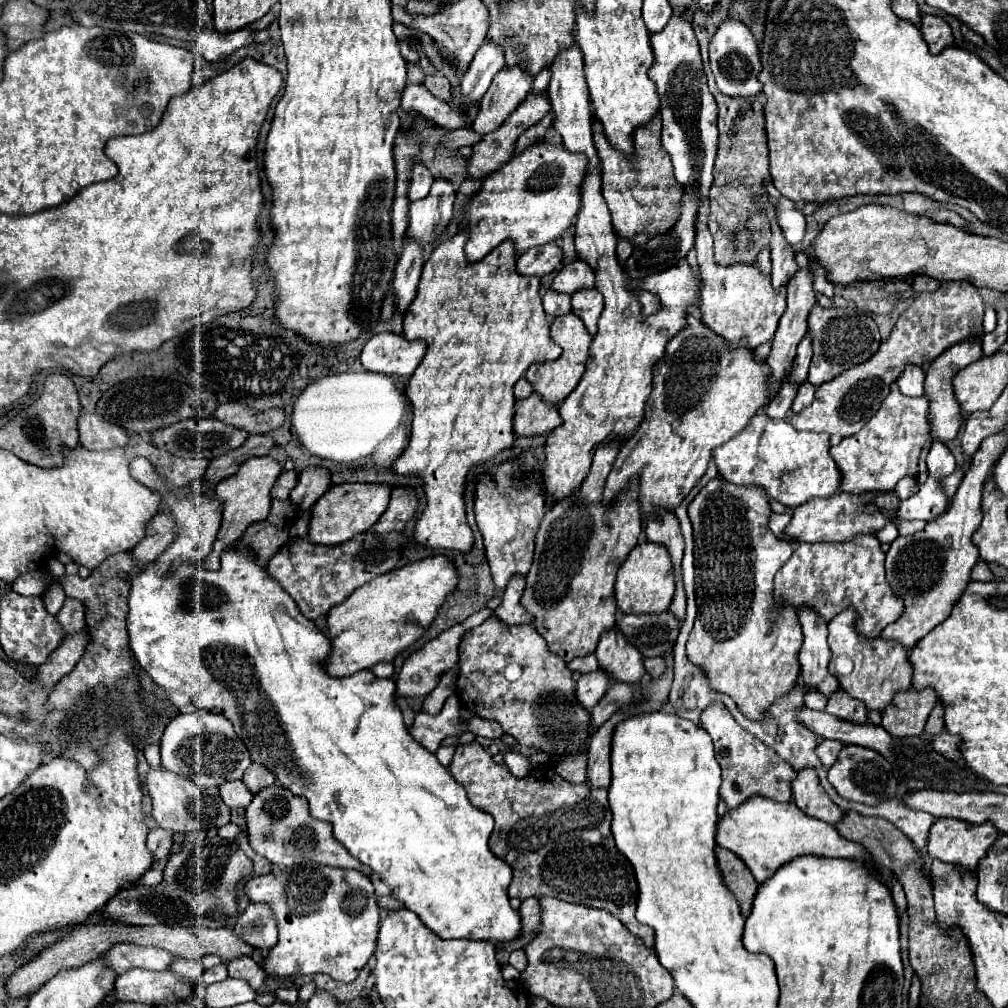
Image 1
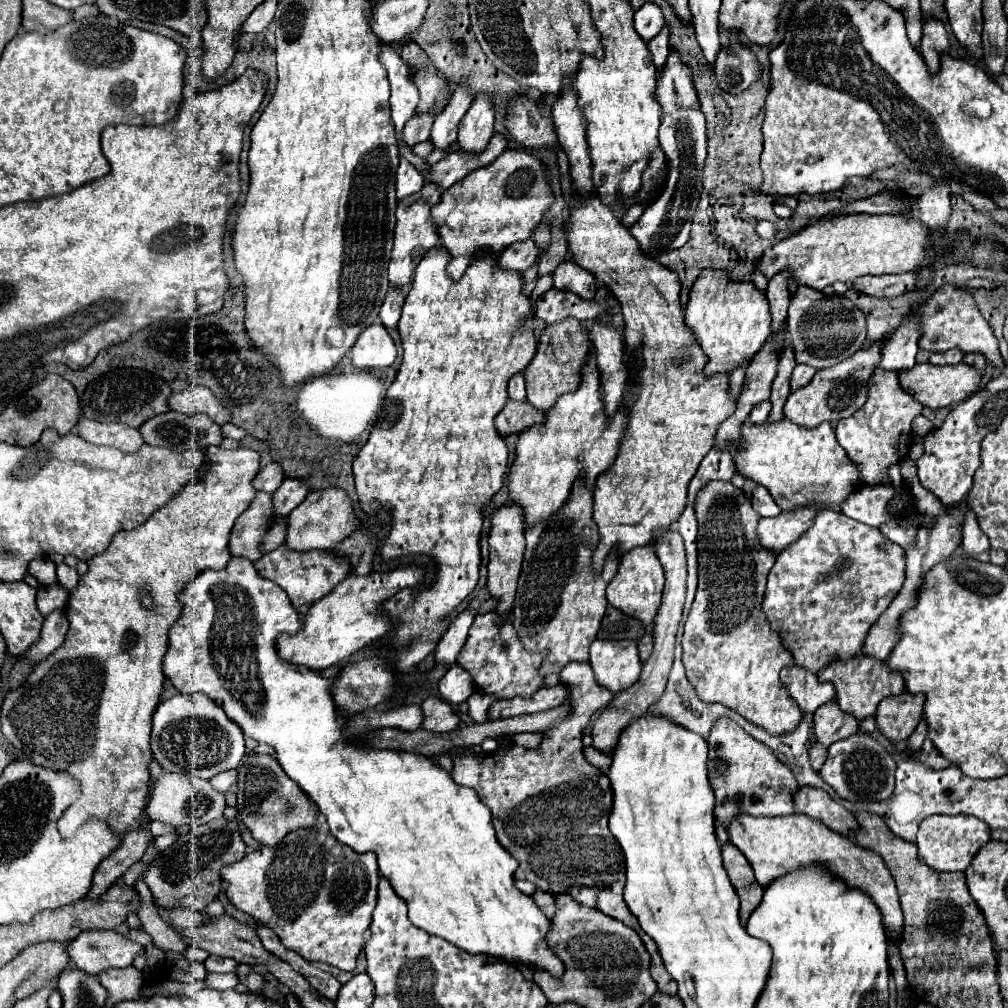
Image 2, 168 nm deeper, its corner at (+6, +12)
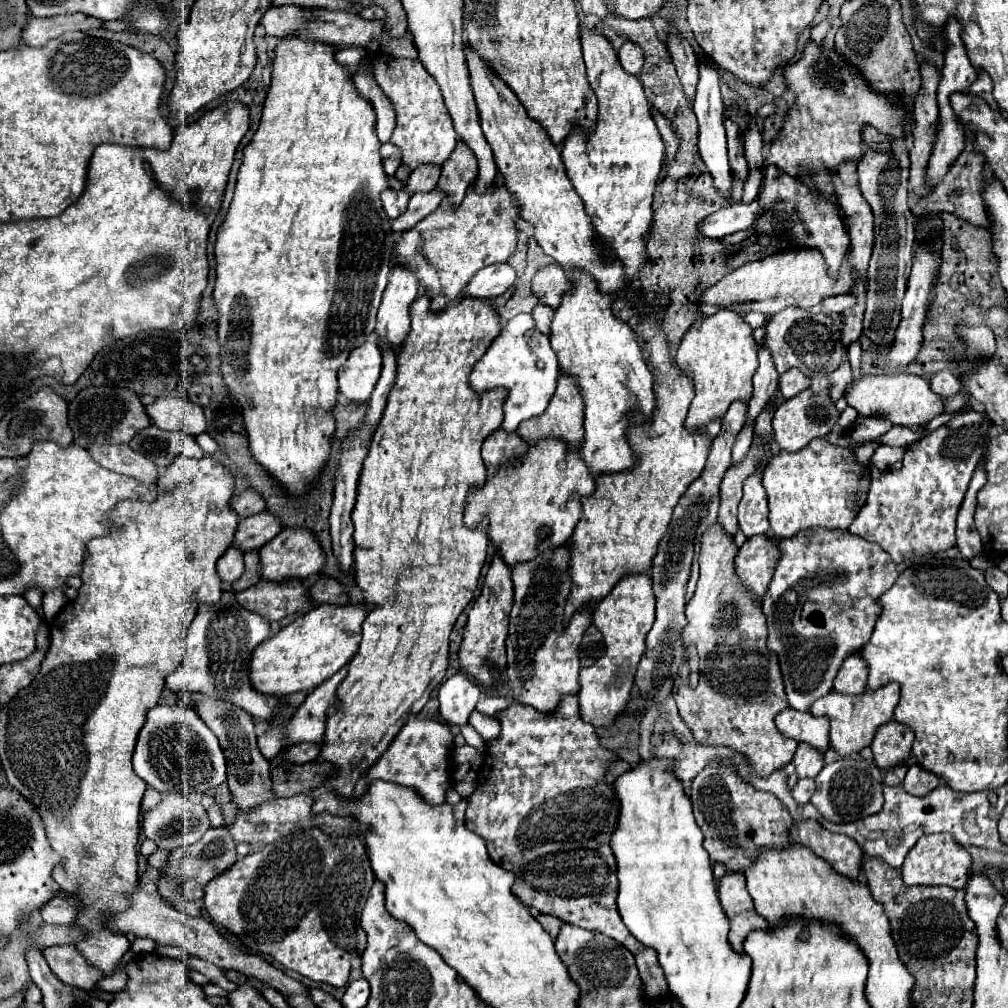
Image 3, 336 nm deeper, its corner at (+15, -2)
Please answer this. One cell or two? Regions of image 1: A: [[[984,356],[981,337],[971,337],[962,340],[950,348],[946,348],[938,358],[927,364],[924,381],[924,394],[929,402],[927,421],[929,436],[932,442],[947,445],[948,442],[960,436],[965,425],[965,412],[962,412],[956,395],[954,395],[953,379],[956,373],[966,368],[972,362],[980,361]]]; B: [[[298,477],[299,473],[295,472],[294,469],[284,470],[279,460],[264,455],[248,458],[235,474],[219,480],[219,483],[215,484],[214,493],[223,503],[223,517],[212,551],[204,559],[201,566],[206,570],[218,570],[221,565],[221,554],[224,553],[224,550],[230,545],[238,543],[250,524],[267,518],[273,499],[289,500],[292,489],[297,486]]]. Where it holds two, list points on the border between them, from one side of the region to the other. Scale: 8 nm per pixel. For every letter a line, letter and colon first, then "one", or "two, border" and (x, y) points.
A: one
B: two, border (283, 469), (270, 490), (270, 495), (273, 498)

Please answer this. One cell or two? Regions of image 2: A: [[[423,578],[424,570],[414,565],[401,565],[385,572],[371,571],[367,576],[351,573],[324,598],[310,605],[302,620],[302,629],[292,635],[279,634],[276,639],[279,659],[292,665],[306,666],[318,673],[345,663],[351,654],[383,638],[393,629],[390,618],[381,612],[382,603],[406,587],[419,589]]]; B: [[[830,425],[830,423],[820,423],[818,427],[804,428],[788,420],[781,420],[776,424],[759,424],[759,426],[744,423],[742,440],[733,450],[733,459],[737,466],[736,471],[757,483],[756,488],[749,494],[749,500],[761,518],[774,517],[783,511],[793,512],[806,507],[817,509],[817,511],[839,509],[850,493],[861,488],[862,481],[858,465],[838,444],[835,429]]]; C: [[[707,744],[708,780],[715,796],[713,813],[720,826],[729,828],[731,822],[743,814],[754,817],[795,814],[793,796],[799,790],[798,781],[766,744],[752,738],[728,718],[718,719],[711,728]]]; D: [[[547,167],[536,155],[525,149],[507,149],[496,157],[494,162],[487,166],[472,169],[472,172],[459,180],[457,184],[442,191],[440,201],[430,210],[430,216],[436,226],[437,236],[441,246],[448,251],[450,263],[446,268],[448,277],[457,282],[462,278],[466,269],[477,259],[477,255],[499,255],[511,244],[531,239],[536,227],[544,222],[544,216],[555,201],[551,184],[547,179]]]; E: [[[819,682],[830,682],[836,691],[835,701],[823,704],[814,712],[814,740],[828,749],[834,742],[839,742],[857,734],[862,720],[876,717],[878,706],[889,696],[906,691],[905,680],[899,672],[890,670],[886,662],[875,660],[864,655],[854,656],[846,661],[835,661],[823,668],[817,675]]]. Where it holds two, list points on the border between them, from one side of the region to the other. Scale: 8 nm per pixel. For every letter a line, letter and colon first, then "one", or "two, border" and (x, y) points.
A: one
B: two, border (757, 485), (761, 484), (768, 490), (782, 511)
C: one
D: one
E: two, border (836, 701), (837, 705), (844, 712), (849, 713), (859, 722)

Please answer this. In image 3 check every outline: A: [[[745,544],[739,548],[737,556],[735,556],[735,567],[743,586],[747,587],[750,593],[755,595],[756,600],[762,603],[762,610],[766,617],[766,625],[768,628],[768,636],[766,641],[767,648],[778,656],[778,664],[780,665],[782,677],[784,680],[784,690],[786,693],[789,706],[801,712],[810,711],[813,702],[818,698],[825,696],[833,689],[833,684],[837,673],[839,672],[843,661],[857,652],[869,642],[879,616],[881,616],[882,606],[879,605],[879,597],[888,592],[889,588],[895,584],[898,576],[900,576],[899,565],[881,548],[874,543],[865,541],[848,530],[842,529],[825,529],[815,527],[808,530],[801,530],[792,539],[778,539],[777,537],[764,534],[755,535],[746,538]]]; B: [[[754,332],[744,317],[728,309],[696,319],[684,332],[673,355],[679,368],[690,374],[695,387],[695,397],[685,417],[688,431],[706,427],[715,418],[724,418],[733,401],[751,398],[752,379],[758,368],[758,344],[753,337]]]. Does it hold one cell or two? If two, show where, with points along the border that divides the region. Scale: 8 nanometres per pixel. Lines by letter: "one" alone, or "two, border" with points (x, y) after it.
A: two, border (780, 540), (778, 542), (780, 557), (774, 567), (761, 601)
B: one

